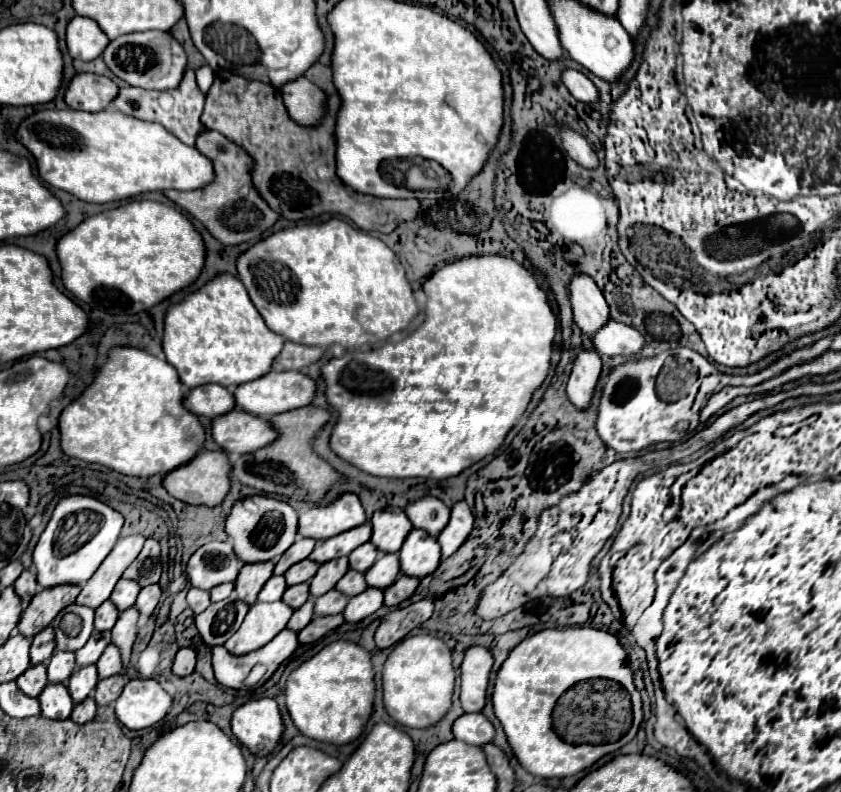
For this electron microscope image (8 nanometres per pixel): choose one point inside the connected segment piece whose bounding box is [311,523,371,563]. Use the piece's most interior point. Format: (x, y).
(334, 547)

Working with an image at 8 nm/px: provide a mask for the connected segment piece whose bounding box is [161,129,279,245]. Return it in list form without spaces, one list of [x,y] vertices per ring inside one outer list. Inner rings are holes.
[[[207,129],[199,133],[195,147],[213,163],[215,179],[209,185],[193,191],[161,191],[167,199],[191,213],[197,221],[201,221],[207,231],[223,245],[239,245],[243,241],[255,239],[279,219],[279,215],[259,197],[255,187],[251,185],[249,171],[253,161],[247,153],[243,153],[243,149],[239,149],[231,141],[225,141],[221,133]]]

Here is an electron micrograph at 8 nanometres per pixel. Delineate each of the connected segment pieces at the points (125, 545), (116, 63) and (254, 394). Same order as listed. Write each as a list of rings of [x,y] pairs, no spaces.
[[[131,535],[131,537],[119,539],[115,549],[107,555],[103,565],[91,577],[91,581],[87,581],[83,585],[83,589],[77,597],[77,603],[97,609],[103,601],[107,601],[111,597],[117,581],[121,579],[123,571],[135,561],[135,557],[143,549],[145,541],[147,539],[143,535]]]
[[[143,31],[143,33],[127,33],[111,41],[103,51],[103,61],[119,79],[123,79],[129,85],[163,91],[179,85],[187,57],[181,45],[171,37],[171,33]]]
[[[269,371],[263,377],[255,381],[247,381],[233,389],[235,403],[239,409],[251,413],[251,415],[277,415],[289,409],[305,407],[313,401],[315,395],[315,381],[301,371]]]

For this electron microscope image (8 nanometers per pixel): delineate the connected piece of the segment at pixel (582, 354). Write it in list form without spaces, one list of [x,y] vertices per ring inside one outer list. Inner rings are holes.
[[[581,349],[577,353],[575,359],[575,367],[573,373],[569,377],[569,385],[567,385],[567,395],[571,399],[571,403],[575,403],[579,409],[585,409],[593,397],[597,379],[601,375],[601,355],[595,349]]]

